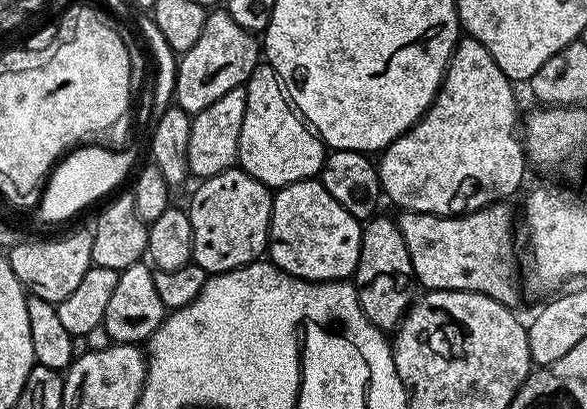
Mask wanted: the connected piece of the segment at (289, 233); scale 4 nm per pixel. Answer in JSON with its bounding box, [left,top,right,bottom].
[268,179,362,280]

